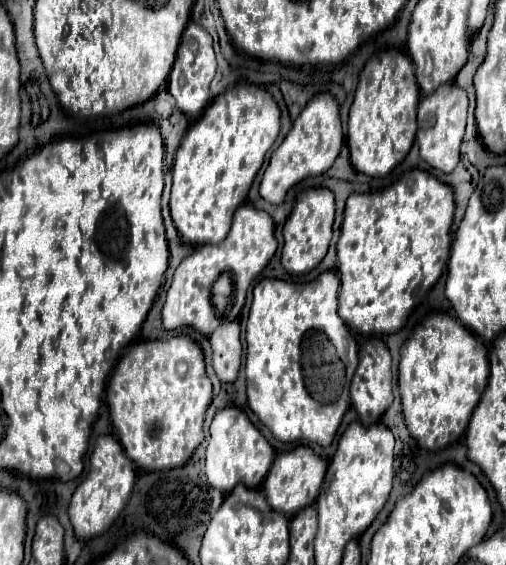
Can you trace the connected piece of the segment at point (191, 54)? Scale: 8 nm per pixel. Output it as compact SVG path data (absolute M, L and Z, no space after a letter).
M194 21L188 23L188 27L182 33L182 41L176 53L176 61L174 67L170 71L168 77L168 91L172 93L172 97L176 99L178 109L190 117L190 119L198 119L202 115L202 111L208 107L212 95L210 95L210 83L214 79L216 73L216 55L212 49L212 37L206 29L202 29L200 25L196 25Z

